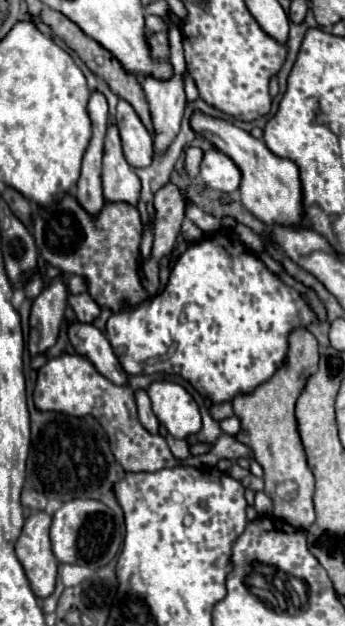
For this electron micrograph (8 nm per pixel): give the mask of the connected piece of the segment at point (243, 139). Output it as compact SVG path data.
M194 109L190 115L190 127L198 137L206 139L214 149L228 155L234 161L234 165L240 169L242 173L240 201L256 219L264 221L266 225L274 225L274 223L300 225L300 219L304 217L302 215L302 187L300 187L298 167L294 165L294 161L276 157L274 153L270 153L264 141L254 139L244 129L224 119L206 115L198 109Z

